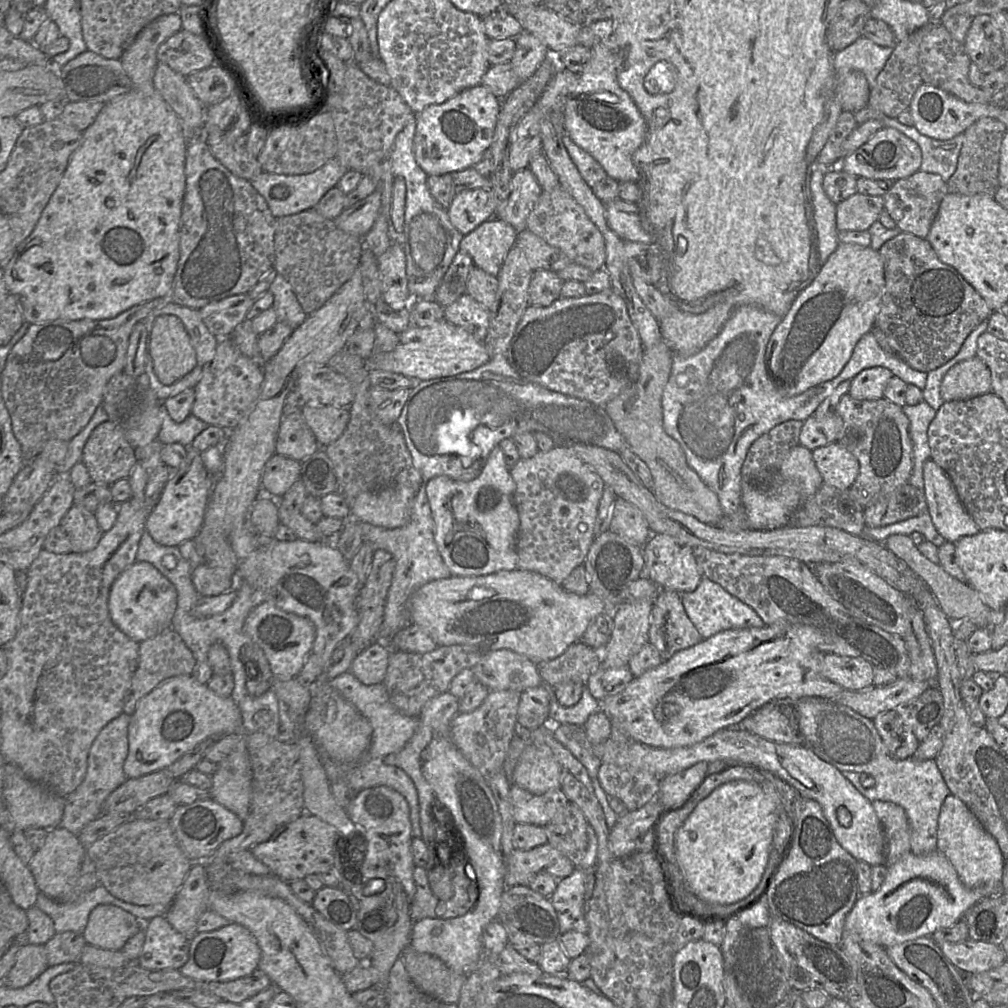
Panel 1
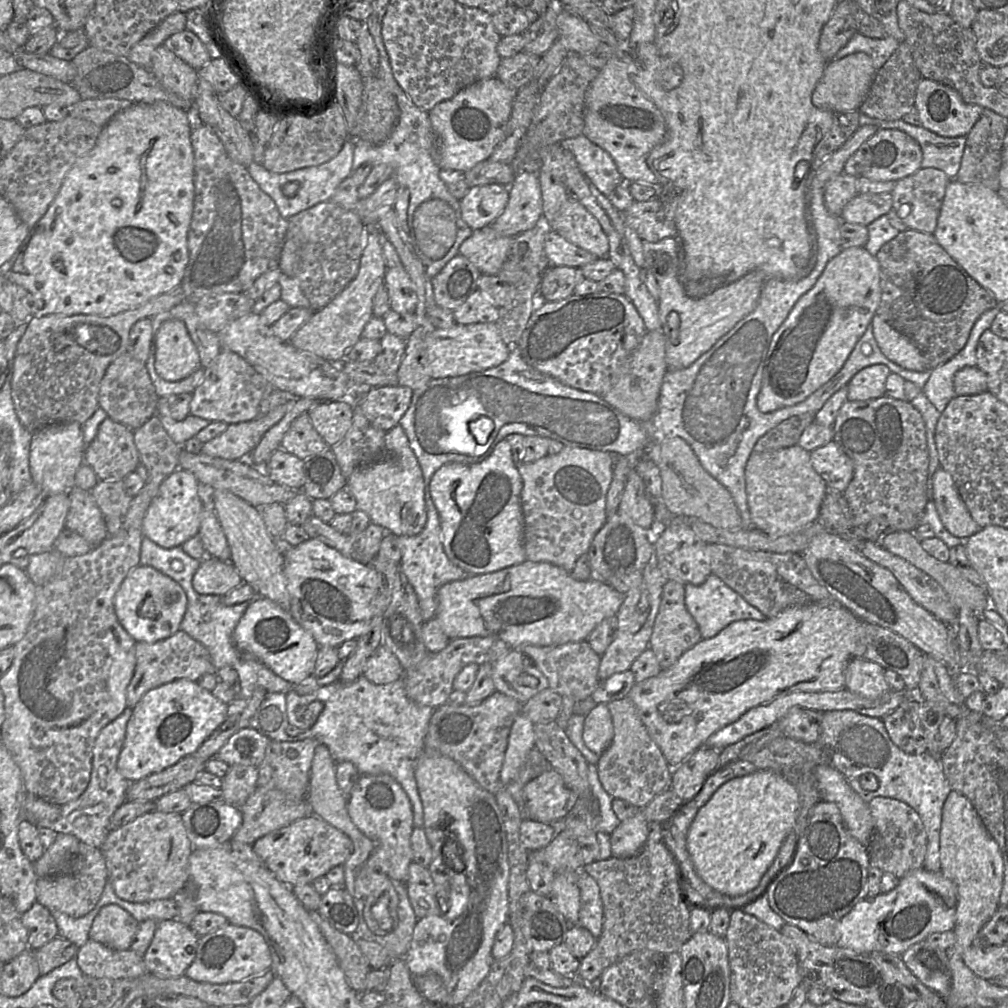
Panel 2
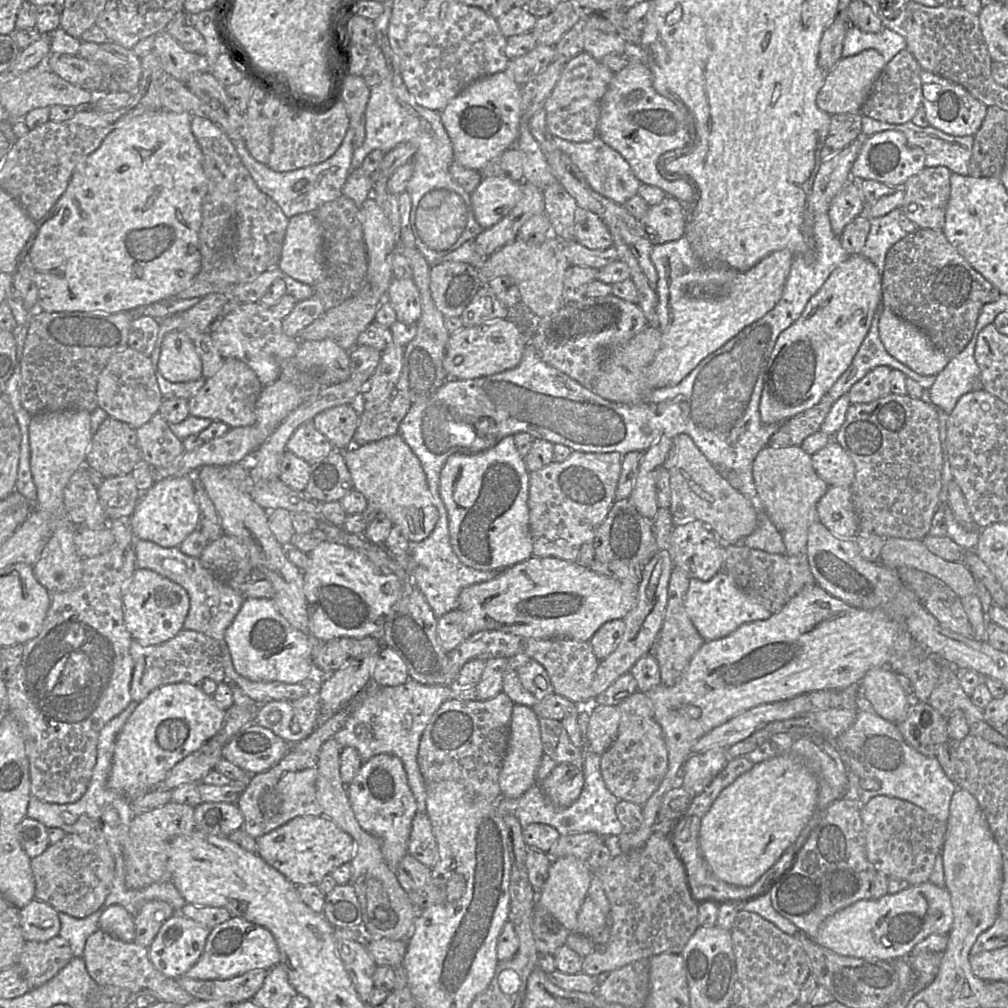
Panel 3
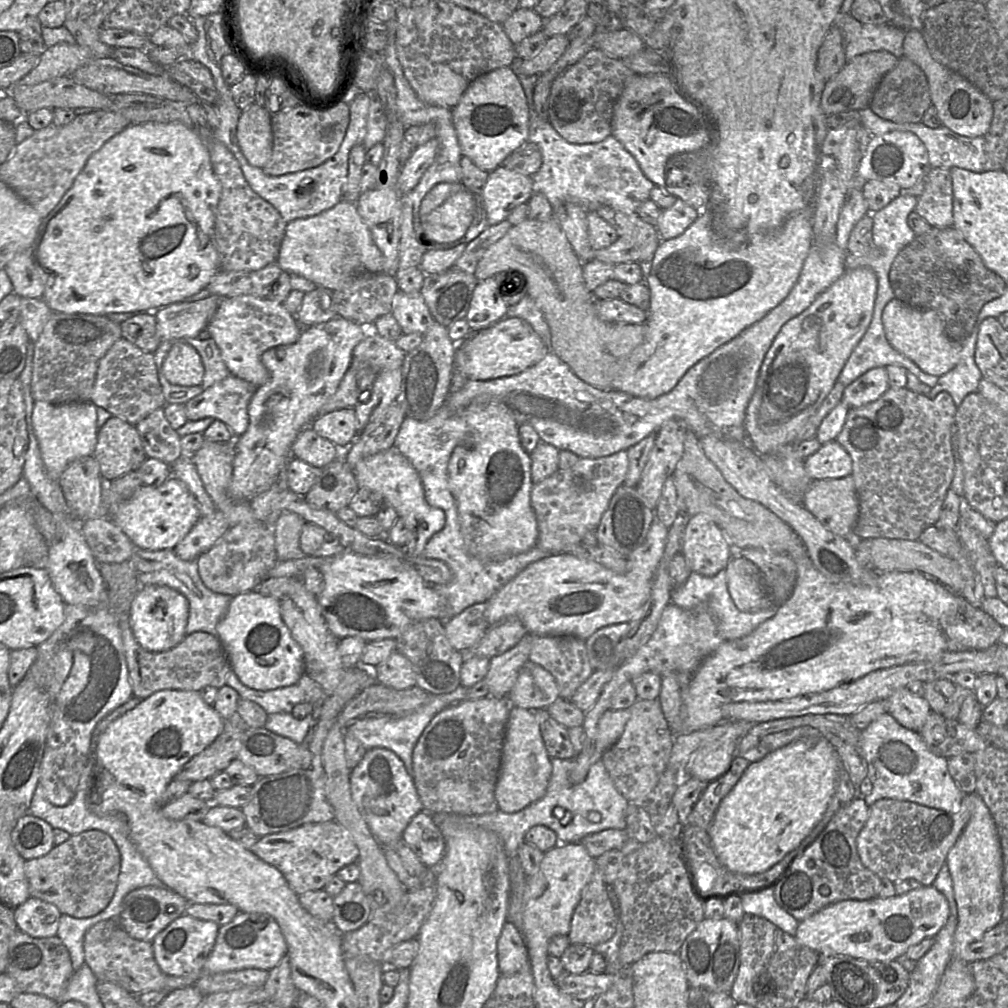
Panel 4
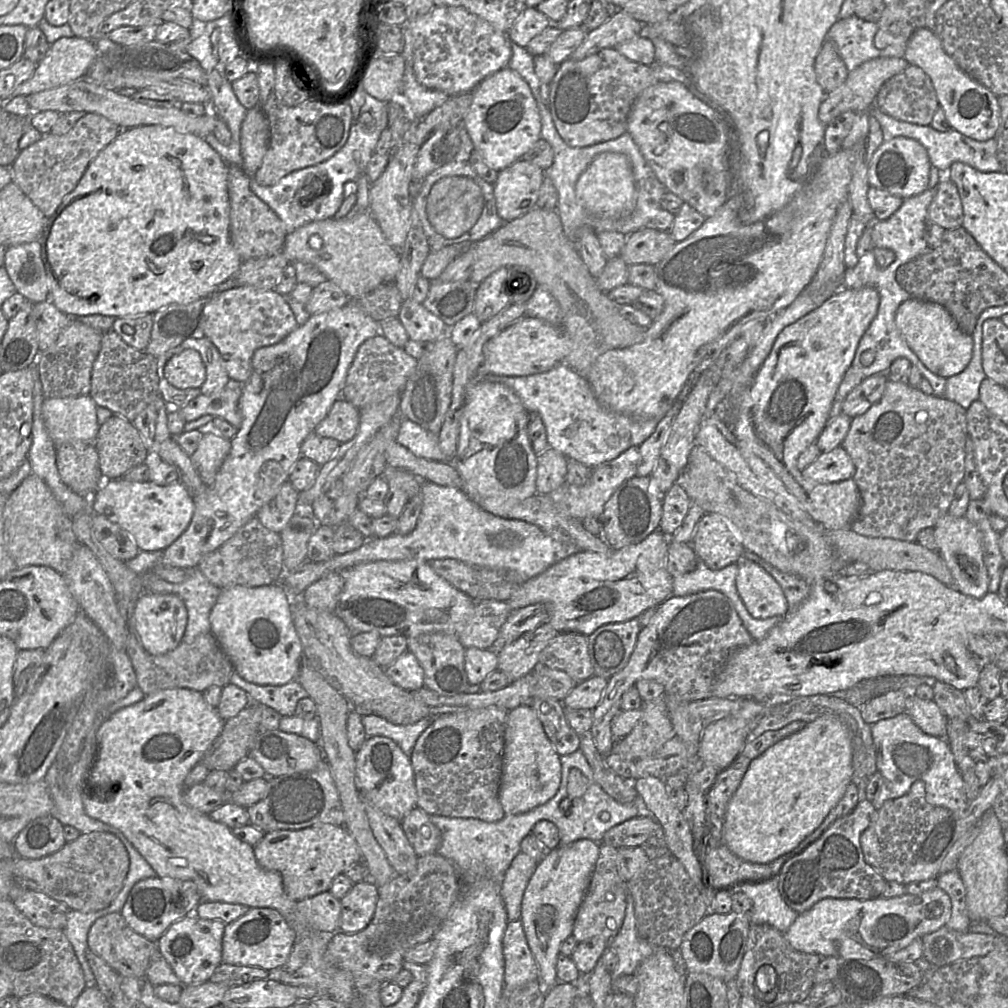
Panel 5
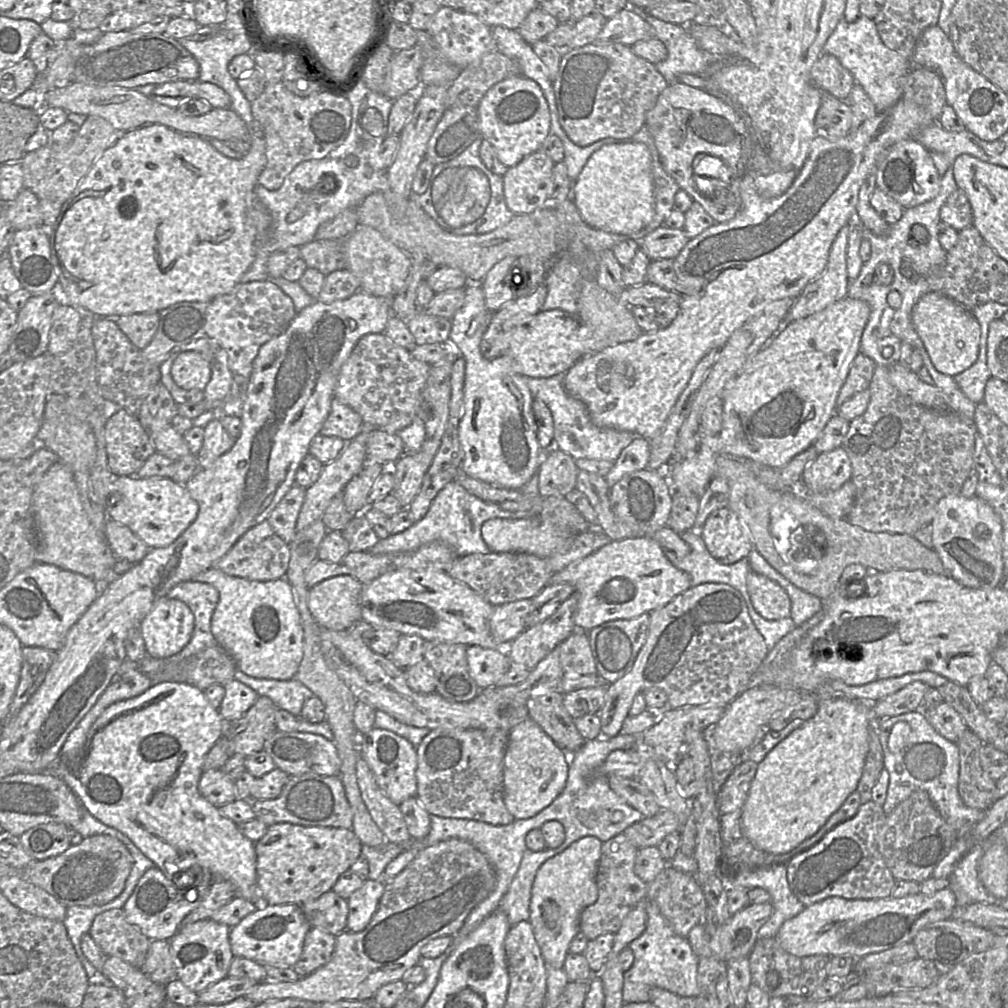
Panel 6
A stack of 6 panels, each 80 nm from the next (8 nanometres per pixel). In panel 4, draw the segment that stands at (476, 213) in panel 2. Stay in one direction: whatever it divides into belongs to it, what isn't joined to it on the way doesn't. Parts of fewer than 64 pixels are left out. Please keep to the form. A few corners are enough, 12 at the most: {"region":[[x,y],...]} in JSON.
{"region":[[499,166],[481,188],[489,226],[532,197],[532,176]]}

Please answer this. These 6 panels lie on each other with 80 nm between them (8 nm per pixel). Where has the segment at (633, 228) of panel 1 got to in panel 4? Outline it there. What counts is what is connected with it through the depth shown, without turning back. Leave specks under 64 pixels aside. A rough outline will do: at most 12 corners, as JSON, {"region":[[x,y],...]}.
{"region":[[677,198],[662,209],[655,226],[659,238],[680,236],[700,212]]}

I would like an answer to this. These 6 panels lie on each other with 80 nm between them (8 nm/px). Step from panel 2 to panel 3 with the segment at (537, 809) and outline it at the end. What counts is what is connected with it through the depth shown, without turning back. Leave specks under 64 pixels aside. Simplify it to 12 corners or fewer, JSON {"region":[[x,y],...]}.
{"region":[[559,764],[538,784],[556,806],[581,794],[583,767]]}

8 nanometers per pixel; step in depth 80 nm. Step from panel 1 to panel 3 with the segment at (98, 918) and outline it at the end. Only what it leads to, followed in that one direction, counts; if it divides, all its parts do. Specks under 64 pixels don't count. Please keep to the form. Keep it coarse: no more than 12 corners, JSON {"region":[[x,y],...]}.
{"region":[[109,906],[98,929],[124,942],[135,939],[133,916]]}

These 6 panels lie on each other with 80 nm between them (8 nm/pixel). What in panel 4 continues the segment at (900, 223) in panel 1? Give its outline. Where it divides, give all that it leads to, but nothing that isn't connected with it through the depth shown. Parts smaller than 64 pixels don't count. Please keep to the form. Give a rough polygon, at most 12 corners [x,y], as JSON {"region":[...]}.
{"region":[[929,168],[914,212],[953,227],[949,169]]}

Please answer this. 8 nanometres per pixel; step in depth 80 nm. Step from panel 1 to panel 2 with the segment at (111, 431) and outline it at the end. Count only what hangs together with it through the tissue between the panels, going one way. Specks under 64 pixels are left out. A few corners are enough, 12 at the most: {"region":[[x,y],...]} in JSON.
{"region":[[107,417],[84,461],[100,481],[140,464],[134,431]]}

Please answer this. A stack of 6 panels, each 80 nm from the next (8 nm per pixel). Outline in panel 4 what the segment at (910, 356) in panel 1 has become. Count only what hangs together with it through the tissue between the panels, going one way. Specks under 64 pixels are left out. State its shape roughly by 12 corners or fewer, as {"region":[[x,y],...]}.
{"region":[[954,227],[895,257],[895,299],[969,338],[1007,287]]}

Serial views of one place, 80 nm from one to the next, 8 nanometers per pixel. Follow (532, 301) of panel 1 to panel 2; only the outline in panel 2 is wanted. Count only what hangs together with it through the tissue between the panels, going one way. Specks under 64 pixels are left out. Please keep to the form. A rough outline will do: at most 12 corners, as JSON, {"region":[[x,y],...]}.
{"region":[[548,267],[538,298],[556,302],[573,295],[585,278],[578,267]]}

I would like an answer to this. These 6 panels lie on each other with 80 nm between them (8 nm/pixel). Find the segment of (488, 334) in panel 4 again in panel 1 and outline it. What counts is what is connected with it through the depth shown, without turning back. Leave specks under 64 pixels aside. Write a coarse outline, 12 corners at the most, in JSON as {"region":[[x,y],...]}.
{"region":[[443,320],[410,326],[367,371],[423,381],[490,359],[483,341]]}

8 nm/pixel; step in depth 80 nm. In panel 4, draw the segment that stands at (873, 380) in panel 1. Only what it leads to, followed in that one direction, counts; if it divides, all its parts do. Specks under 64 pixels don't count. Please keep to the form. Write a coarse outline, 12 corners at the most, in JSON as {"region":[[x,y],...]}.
{"region":[[874,368],[845,388],[849,409],[876,401],[888,388],[886,368]]}

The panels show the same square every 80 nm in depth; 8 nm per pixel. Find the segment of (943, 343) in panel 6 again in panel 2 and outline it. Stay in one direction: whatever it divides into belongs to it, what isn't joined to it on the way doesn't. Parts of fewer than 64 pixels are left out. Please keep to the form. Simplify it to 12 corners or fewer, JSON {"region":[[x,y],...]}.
{"region":[[877,314],[871,323],[888,360],[907,370],[928,370],[909,338]]}

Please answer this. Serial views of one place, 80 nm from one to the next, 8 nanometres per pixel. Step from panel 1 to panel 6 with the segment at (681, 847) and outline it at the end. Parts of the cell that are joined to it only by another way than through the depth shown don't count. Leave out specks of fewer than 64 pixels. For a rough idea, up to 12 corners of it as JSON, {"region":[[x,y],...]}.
{"region":[[872,703],[816,714],[758,763],[744,836],[786,854],[857,790]]}

